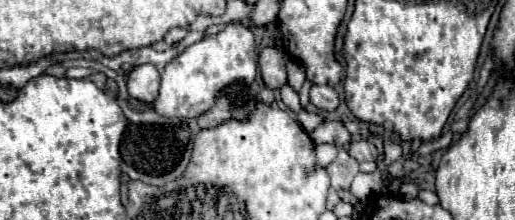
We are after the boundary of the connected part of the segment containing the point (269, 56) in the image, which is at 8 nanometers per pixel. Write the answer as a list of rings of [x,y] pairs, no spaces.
[[[265,47],[259,51],[259,69],[267,87],[279,89],[283,83],[287,83],[285,63],[285,55],[275,47]]]

